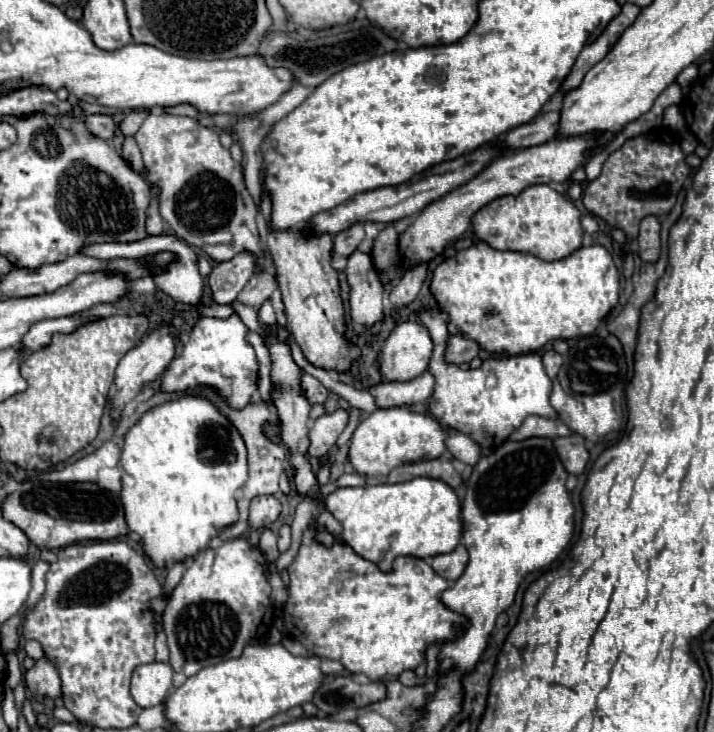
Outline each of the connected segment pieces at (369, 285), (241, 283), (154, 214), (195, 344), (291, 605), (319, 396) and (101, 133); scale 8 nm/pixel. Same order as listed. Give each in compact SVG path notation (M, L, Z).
M355 251L347 259L347 279L351 285L351 319L367 329L385 319L383 285L371 263L369 253Z
M249 251L237 253L231 261L223 261L213 267L209 279L209 287L213 291L213 301L219 305L229 305L237 299L237 293L245 287L249 277L255 273L257 257Z
M153 197L151 205L147 209L147 233L161 235L163 231L165 231L165 227L163 227L163 217L159 215L159 199Z
M233 313L227 319L201 317L189 335L189 343L183 345L181 357L175 357L163 377L149 383L151 389L161 391L185 391L197 385L215 387L235 409L243 409L257 389L257 357L247 343L247 325Z
M309 529L309 531L303 533L301 549L299 549L295 561L291 563L291 567L289 567L287 571L289 571L289 589L287 589L289 597L287 597L287 603L285 603L285 627L287 627L287 635L293 637L295 641L303 643L303 645L307 647L309 655L317 653L317 657L339 661L349 673L367 675L371 681L383 681L383 679L387 679L387 675L389 675L389 677L397 677L397 675L399 675L401 671L405 671L405 669L417 669L417 665L423 661L423 653L425 653L427 645L431 645L433 641L437 641L437 643L451 641L451 639L457 637L459 625L461 625L461 627L467 627L467 625L469 625L463 615L449 611L449 609L439 601L439 595L449 587L449 583L447 583L441 575L433 573L431 565L429 565L427 561L423 561L423 559L399 557L399 559L395 559L395 563L393 563L393 571L391 571L391 573L383 573L381 569L377 569L375 563L361 559L359 555L355 555L355 553L353 553L347 545L343 545L343 543L335 543L333 547L325 547L325 545L317 543L315 537L313 537L313 531Z
M303 373L301 379L303 379L303 381L301 381L301 389L303 389L307 401L309 401L311 405L315 405L315 403L321 403L321 405L323 405L325 399L327 399L327 395L329 395L329 391L323 387L323 383L317 381L315 377L311 377L309 373Z
M87 115L85 117L85 127L89 129L89 133L93 133L99 139L113 139L113 133L117 129L115 121L109 115Z

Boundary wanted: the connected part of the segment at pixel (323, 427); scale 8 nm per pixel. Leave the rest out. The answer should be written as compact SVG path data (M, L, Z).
M337 409L333 413L325 413L319 419L315 419L311 431L309 431L309 457L323 457L337 441L341 431L349 423L349 411Z

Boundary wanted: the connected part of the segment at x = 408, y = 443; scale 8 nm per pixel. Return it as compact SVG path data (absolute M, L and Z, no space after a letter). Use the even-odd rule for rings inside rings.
M411 407L377 409L357 425L349 445L349 463L355 473L367 477L387 475L397 465L435 459L435 455L441 455L445 451L445 439L447 435L443 427L421 411L415 411Z

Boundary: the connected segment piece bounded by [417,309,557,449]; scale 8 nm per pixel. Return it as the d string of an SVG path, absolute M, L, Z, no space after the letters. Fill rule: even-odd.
M419 309L417 315L423 321L423 325L429 329L431 339L435 343L433 357L429 363L429 373L435 377L435 389L429 399L429 411L431 415L435 415L435 419L445 423L447 427L453 427L473 437L473 441L485 449L495 449L503 441L507 441L507 437L517 427L521 427L521 423L529 415L557 419L557 411L549 403L553 383L545 373L539 353L527 353L527 355L517 355L517 357L509 357L509 355L489 357L483 361L479 369L463 371L457 365L445 361L445 347L449 339L449 331L447 331L449 315L441 309L437 311ZM489 371L497 373L495 387L485 385Z

